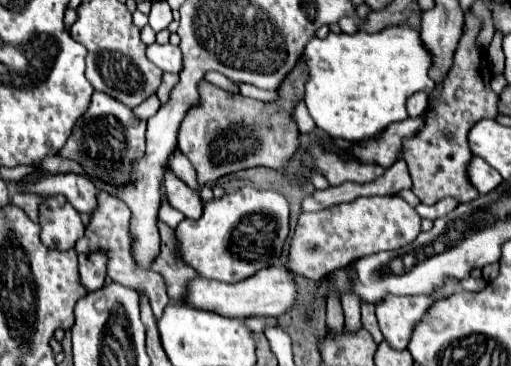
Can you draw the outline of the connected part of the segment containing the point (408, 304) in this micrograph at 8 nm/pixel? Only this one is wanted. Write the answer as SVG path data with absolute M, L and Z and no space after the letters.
M448 281L444 291L434 293L432 297L416 295L416 297L386 297L376 305L376 317L384 339L392 349L404 349L408 345L410 331L414 323L424 315L424 311L440 297L448 297L458 291L458 281Z

